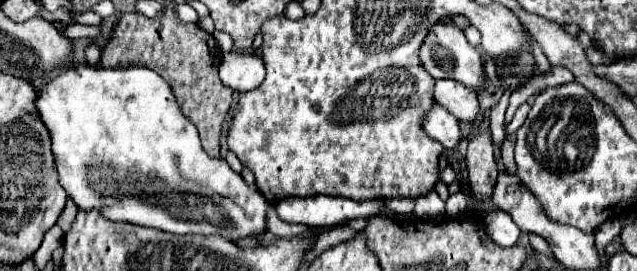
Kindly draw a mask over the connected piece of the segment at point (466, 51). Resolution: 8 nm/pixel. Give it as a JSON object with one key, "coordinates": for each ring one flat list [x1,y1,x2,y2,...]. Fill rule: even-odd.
{"coordinates":[[438,23,430,29,422,49,420,49,420,57,422,57,422,65,424,69,434,77,434,79,452,79,458,81,462,85,466,85,468,89,482,93,486,91,486,75,484,75,484,61,478,53,478,49,474,49,466,37,464,31,450,25,450,23]]}

